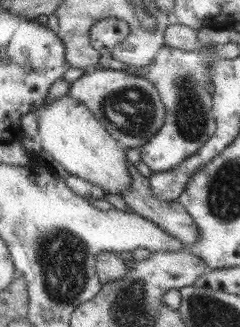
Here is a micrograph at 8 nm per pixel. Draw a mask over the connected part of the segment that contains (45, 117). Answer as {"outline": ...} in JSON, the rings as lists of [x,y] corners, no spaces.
{"outline":[[[66,94],[41,105],[38,111],[39,133],[36,139],[41,142],[42,150],[49,152],[69,174],[101,186],[107,194],[121,195],[121,191],[130,186],[126,150],[119,146],[85,104]]]}

